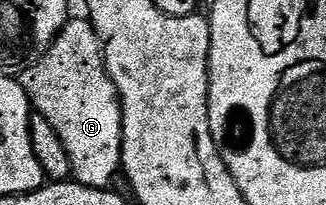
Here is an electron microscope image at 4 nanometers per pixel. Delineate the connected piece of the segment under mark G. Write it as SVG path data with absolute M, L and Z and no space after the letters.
M70 18L64 29L57 34L57 40L49 47L49 52L38 63L21 72L19 82L27 93L32 110L38 115L47 117L55 133L59 133L59 141L63 141L63 149L67 149L67 155L71 157L72 178L88 187L108 188L122 170L121 95L109 76L108 68L105 67L104 46L88 18Z

